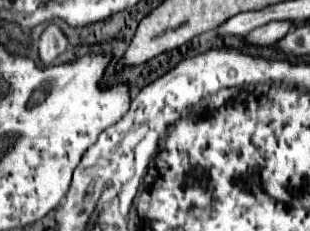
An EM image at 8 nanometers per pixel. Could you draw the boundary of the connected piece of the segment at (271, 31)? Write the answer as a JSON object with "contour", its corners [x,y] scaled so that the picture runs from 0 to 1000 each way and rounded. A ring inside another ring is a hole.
{"contour":[[[900,87],[900,95],[868,95],[855,113],[823,121],[816,139],[803,139],[797,182],[829,190],[829,199],[861,199],[861,190],[887,190],[913,165],[913,147],[926,147],[945,121],[945,95],[932,87]]]}

